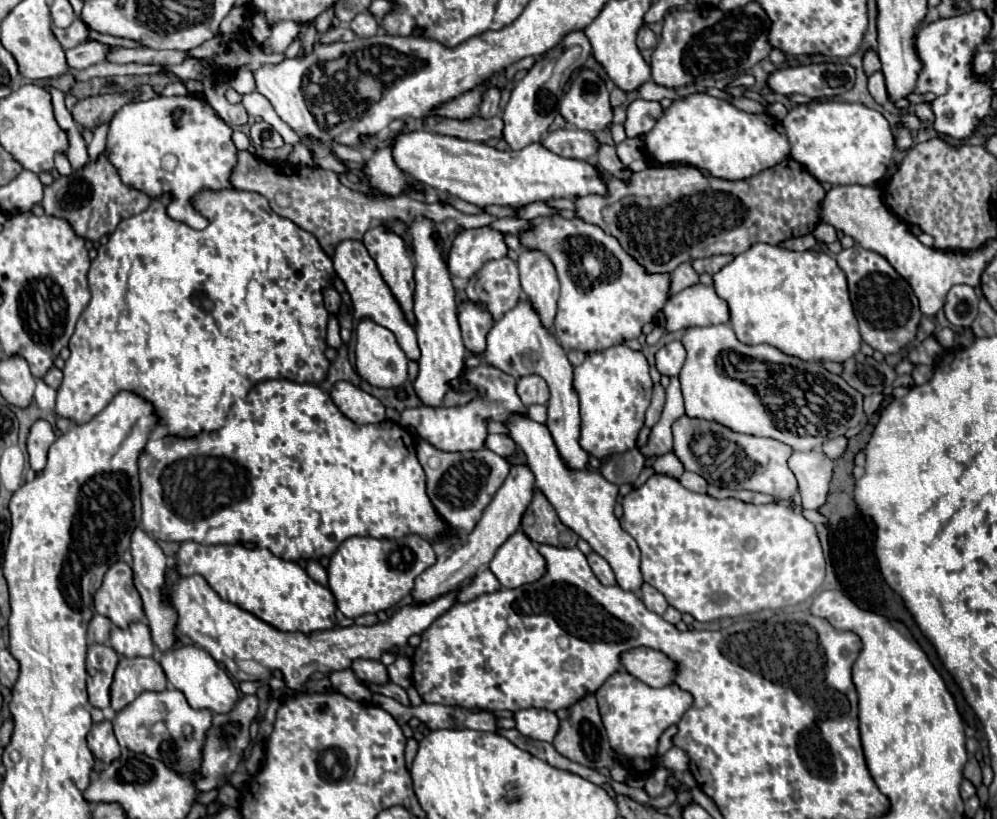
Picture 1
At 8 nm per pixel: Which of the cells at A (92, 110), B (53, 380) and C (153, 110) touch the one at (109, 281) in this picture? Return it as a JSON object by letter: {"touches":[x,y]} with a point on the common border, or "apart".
{"A":"apart","B":{"touches":[61,380]},"C":{"touches":[192,206]}}

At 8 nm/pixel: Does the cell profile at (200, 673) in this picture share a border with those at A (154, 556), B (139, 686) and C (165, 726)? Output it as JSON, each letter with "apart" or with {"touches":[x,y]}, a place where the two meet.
{"A":{"touches":[167,650]},"B":{"touches":[162,670]},"C":{"touches":[188,701]}}

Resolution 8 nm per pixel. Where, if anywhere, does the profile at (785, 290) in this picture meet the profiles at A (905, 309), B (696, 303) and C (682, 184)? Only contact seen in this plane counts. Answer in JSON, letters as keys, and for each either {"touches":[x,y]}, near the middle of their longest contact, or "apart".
{"A":{"touches":[849,296]},"B":{"touches":[724,300]},"C":{"touches":[754,244]}}

